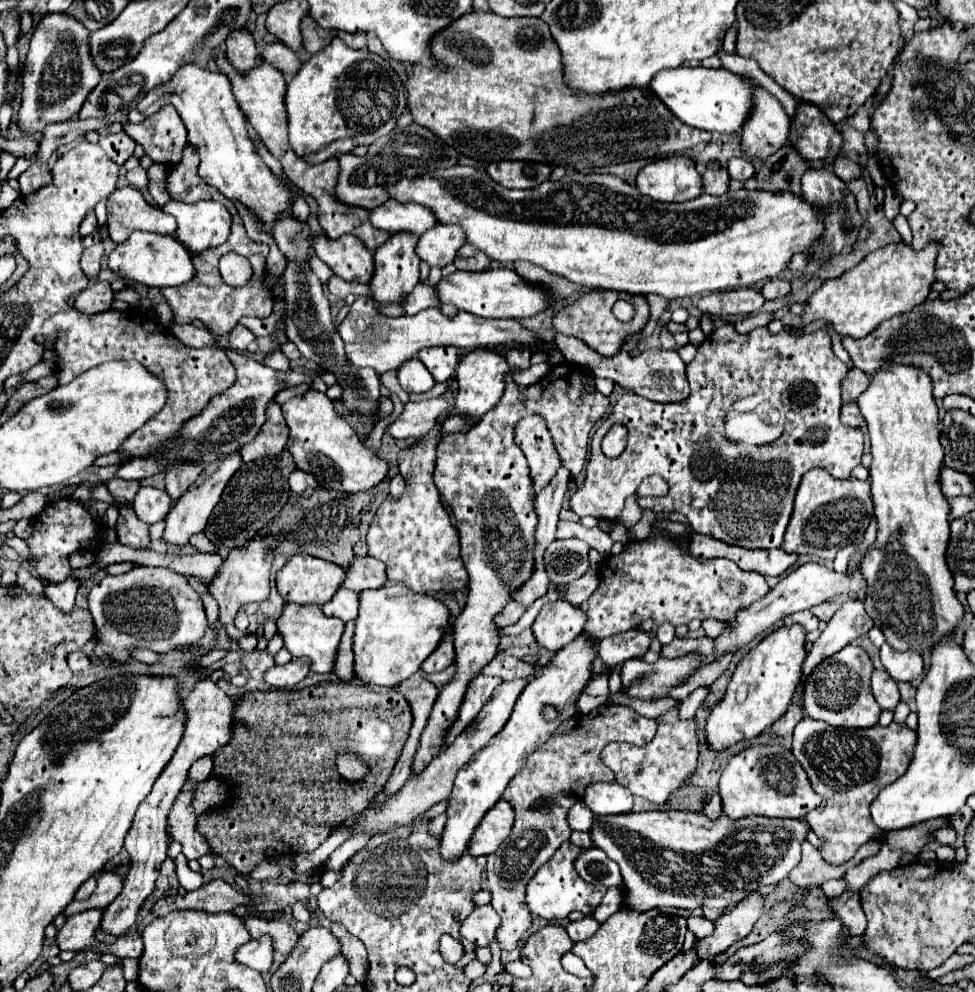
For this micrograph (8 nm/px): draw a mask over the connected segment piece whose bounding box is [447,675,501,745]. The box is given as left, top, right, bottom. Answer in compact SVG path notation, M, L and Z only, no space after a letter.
M477 675L471 683L469 683L469 689L465 693L465 701L461 705L461 711L459 711L459 717L457 721L453 723L453 727L449 729L449 743L455 741L455 737L477 717L477 713L481 711L481 707L485 705L485 701L491 697L493 689L501 683L499 677L487 677L487 675Z

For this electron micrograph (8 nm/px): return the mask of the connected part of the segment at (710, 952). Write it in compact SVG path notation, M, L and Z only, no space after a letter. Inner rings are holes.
M751 893L737 907L733 907L731 911L727 909L715 921L715 931L697 943L699 959L711 961L717 953L725 951L731 943L743 939L753 929L753 925L759 921L763 911L765 911L763 895L759 893Z

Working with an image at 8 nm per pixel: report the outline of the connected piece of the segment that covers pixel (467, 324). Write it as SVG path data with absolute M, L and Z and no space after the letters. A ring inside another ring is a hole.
M357 297L349 307L349 315L339 325L339 333L345 341L347 359L357 367L373 367L379 375L389 369L399 369L401 363L417 357L421 349L437 345L453 345L457 349L495 349L499 345L523 345L527 349L539 349L543 341L533 331L525 329L519 321L485 321L471 313L457 311L453 317L443 315L439 309L427 309L413 317L383 317L375 311L375 303L365 297Z

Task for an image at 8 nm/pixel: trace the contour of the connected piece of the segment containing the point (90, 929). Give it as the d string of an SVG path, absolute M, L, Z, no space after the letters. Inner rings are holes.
M89 909L71 915L63 929L57 933L57 945L61 951L83 951L95 945L95 931L103 917L103 909Z

